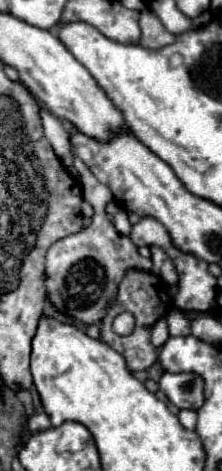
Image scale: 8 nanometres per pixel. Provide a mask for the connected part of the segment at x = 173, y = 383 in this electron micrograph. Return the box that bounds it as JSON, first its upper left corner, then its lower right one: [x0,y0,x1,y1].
[158,372,204,410]

